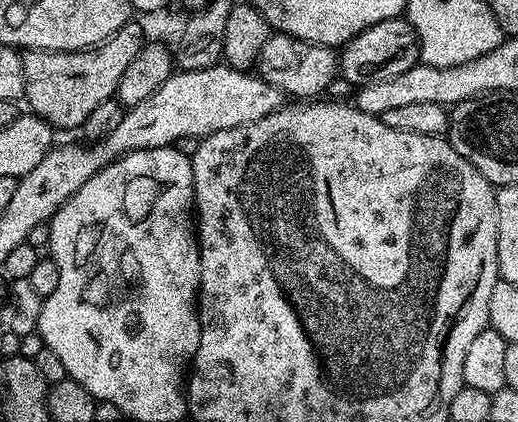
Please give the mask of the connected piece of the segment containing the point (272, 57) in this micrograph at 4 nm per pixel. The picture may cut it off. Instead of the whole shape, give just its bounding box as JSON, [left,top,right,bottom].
[256,33,339,100]

